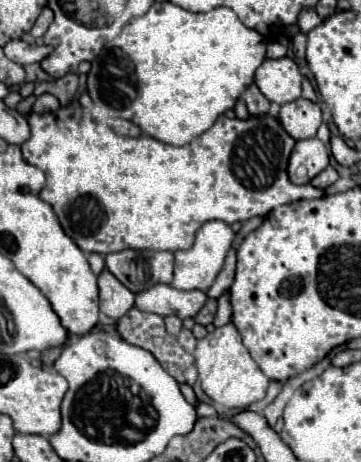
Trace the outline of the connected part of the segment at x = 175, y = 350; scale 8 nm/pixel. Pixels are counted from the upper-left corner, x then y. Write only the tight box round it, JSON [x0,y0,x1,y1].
[117,308,197,384]

